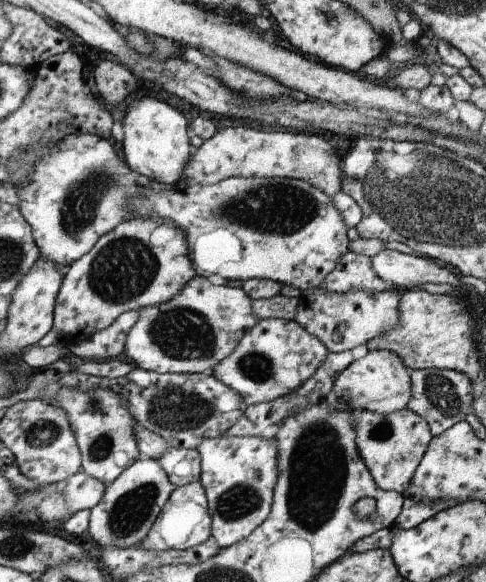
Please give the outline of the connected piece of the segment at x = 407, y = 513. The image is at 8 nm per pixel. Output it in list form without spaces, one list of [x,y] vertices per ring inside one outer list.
[[[404,497],[404,503],[401,507],[401,513],[396,519],[394,526],[397,530],[412,529],[421,524],[424,520],[431,518],[443,509],[448,509],[454,504],[452,500],[442,501],[428,501],[424,503],[415,503],[409,497]]]

